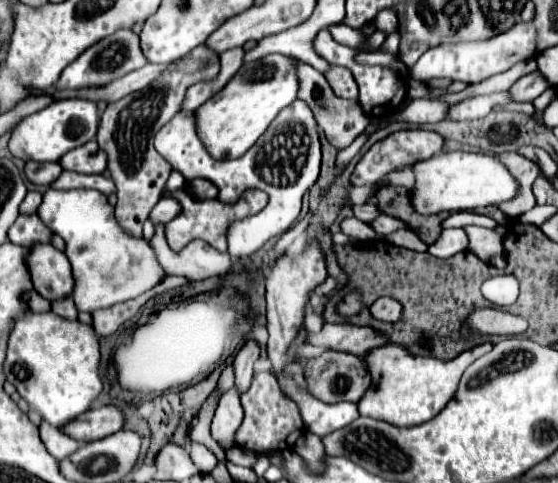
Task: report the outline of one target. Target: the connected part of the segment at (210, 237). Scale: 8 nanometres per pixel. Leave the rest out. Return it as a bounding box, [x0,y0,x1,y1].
[163,189,267,251]

